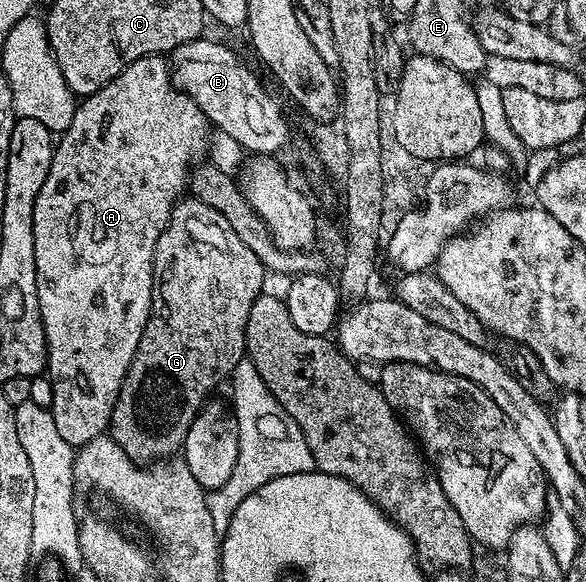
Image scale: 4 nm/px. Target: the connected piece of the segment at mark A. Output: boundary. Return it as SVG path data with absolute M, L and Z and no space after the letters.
M147 54L134 60L134 64L114 76L114 80L110 80L98 92L87 95L77 105L74 120L70 120L70 128L66 128L55 143L50 172L46 172L42 192L38 192L38 200L34 200L34 264L38 284L38 308L48 341L46 375L53 386L51 411L62 440L66 440L66 444L74 448L101 437L109 429L124 377L134 360L134 352L138 352L138 340L142 340L142 332L152 311L154 248L158 244L158 236L162 236L162 232L168 227L178 199L189 189L193 165L199 163L203 159L200 157L208 150L208 130L210 131L210 123L202 108L198 108L198 104L194 104L188 94L184 94L172 83L169 59L159 54Z

